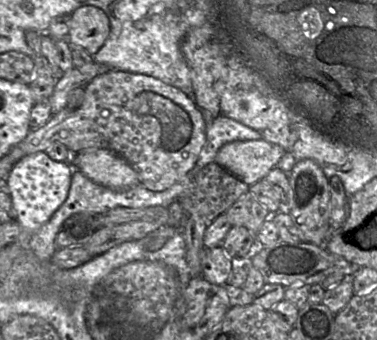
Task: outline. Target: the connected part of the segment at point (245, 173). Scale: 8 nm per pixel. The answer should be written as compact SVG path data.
M263 140L233 141L220 148L216 163L241 179L252 184L263 180L275 168L285 150L277 144Z

